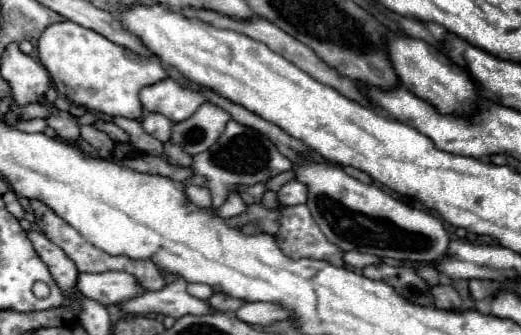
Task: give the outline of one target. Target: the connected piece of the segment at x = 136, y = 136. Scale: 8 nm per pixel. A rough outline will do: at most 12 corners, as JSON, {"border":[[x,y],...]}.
{"border":[[111,118],[143,154],[165,159],[163,143],[151,138],[137,120]]}

